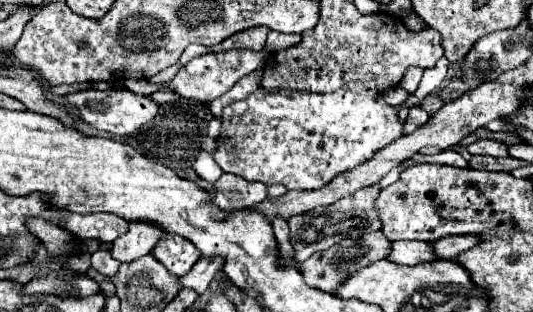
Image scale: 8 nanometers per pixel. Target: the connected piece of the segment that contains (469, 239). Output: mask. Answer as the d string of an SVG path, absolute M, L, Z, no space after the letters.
M447 236L447 238L439 238L435 242L431 242L433 252L437 258L441 260L453 260L457 254L469 250L473 244L477 244L479 238L477 236Z

